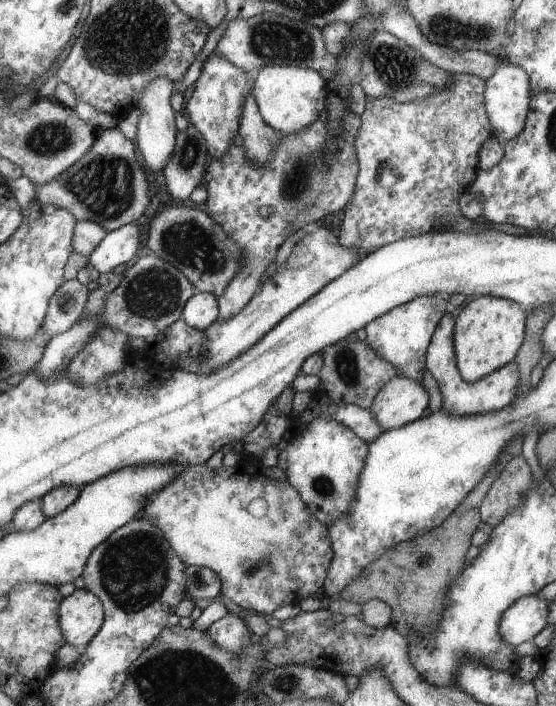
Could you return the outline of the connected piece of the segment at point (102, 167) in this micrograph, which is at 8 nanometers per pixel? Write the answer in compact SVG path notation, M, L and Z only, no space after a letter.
M118 126L99 131L91 147L78 162L47 185L36 185L37 201L66 209L77 220L97 222L108 232L138 220L144 214L150 198L136 147Z

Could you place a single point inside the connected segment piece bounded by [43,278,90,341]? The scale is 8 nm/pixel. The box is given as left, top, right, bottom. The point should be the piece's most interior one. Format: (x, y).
(66, 305)

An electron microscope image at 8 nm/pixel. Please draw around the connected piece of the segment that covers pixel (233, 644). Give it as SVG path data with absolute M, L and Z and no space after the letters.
M229 612L224 618L214 622L207 632L221 649L235 655L240 655L254 636L252 631L246 628L244 619L238 618L238 615L230 615Z

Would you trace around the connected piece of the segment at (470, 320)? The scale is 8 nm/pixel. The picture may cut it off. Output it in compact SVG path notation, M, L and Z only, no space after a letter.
M488 295L475 297L458 314L453 332L457 367L461 376L467 382L473 383L514 362L525 342L527 325L526 312L516 301Z

